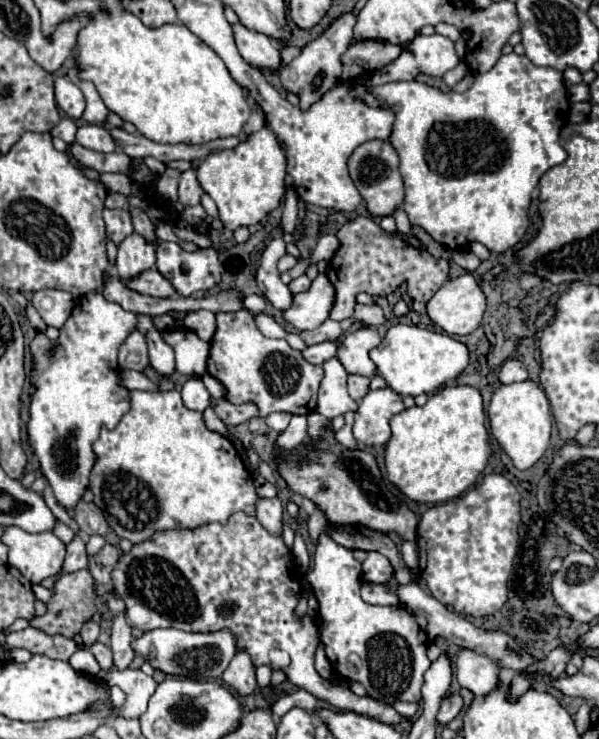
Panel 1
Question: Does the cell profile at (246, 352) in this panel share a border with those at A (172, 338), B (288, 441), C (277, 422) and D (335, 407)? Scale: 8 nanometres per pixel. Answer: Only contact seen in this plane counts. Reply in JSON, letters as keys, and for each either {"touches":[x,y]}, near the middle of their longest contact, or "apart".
{"A":{"touches":[207,357]},"B":{"touches":[299,414]},"C":{"touches":[278,411]},"D":{"touches":[319,387]}}

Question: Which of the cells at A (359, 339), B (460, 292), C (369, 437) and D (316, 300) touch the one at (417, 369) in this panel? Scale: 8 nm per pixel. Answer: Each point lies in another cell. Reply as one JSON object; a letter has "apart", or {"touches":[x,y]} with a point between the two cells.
{"A":{"touches":[370,352]},"B":{"touches":[443,332]},"C":{"touches":[393,390]},"D":"apart"}

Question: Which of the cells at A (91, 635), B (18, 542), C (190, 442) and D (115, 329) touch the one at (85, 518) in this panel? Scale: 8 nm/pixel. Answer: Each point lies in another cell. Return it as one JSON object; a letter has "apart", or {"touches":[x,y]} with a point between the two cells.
{"A":"apart","B":"apart","C":{"touches":[103,514]},"D":{"touches":[76,504]}}

